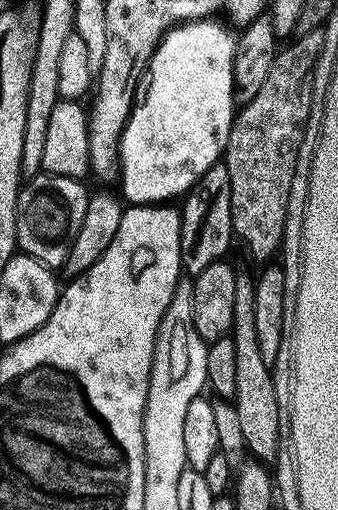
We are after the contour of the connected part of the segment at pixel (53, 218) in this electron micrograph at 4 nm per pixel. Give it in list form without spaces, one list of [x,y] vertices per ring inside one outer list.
[[[42,173],[22,186],[17,206],[17,245],[24,254],[50,269],[64,268],[75,237],[83,229],[83,217],[87,217],[91,191],[85,185],[80,179]]]

